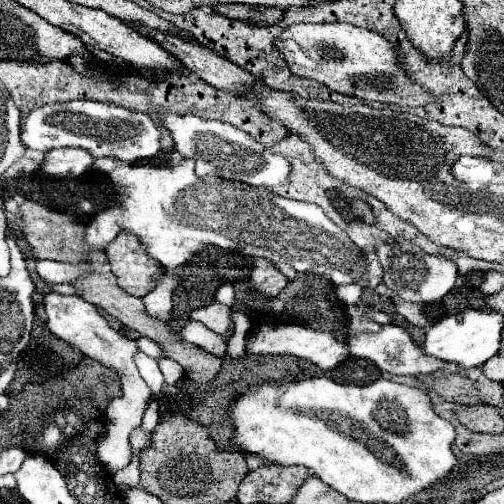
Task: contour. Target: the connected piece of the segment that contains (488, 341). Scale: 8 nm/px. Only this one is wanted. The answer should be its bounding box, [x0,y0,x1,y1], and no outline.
[421,309,503,369]

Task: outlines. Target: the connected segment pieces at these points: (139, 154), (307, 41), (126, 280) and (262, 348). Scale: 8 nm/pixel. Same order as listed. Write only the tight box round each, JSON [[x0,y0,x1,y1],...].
[[21,101,159,163],[277,23,433,107],[105,231,163,297],[247,325,349,369]]

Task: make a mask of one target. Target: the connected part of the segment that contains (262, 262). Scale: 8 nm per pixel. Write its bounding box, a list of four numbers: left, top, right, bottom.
[249,259,287,299]

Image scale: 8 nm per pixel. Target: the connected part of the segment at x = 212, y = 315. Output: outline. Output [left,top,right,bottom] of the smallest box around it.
[191,303,231,339]

